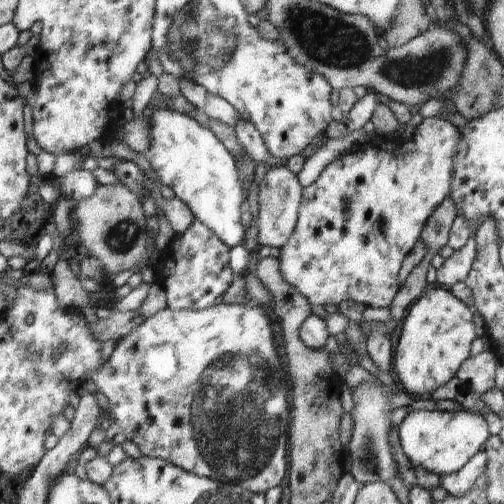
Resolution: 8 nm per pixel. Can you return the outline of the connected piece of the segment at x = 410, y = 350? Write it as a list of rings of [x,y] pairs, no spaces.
[[[428,286],[408,310],[408,316],[402,324],[398,346],[393,353],[393,368],[398,373],[399,386],[408,394],[430,396],[455,376],[462,362],[470,356],[470,346],[475,338],[475,320],[470,307],[454,296],[450,289]]]

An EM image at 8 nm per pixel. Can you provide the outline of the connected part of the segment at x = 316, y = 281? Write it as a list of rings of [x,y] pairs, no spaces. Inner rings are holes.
[[[434,98],[428,99],[421,106],[420,114],[423,116],[421,124],[415,128],[414,139],[410,144],[404,144],[399,141],[398,148],[394,152],[386,152],[380,146],[373,146],[369,143],[362,148],[356,148],[354,151],[348,151],[335,158],[324,170],[320,176],[310,186],[304,187],[302,191],[302,202],[299,206],[297,223],[294,227],[294,232],[290,238],[279,248],[280,253],[277,257],[279,269],[282,273],[282,278],[296,288],[302,296],[306,297],[309,304],[314,306],[324,306],[325,304],[334,304],[338,307],[340,302],[352,300],[352,302],[360,302],[365,307],[371,306],[372,308],[389,307],[393,298],[399,289],[398,275],[401,269],[404,257],[408,256],[409,252],[413,249],[416,241],[420,239],[421,230],[426,222],[426,219],[436,210],[438,204],[449,196],[450,181],[453,176],[453,158],[456,152],[458,141],[460,140],[460,131],[451,123],[441,118],[445,115],[445,106],[452,105],[446,101],[436,100]]]

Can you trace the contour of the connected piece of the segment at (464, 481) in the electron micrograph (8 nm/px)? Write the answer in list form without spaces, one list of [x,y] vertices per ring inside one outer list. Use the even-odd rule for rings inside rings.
[[[478,450],[460,470],[439,478],[440,486],[448,495],[461,497],[473,487],[474,481],[485,472],[487,458],[485,450]]]

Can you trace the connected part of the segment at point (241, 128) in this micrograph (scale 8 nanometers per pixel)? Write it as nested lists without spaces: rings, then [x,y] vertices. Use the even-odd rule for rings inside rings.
[[[240,117],[233,126],[238,142],[246,154],[251,156],[256,164],[266,161],[269,166],[284,165],[286,160],[273,157],[266,148],[258,129],[250,120]]]

